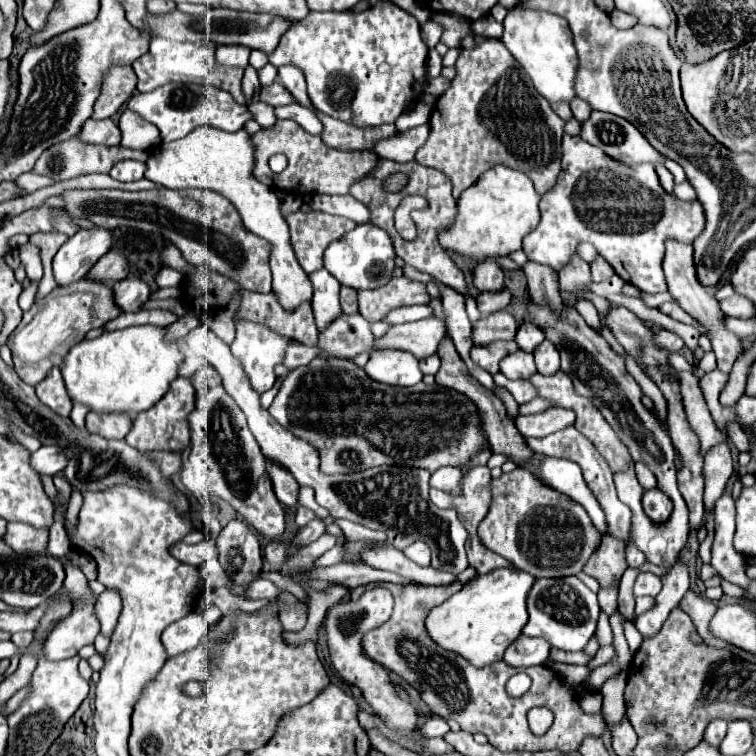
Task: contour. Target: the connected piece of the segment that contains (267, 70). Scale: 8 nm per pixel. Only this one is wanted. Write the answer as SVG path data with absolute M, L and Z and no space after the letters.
M266 64L264 68L258 70L258 76L260 76L260 84L262 86L270 86L276 80L276 68L272 64Z

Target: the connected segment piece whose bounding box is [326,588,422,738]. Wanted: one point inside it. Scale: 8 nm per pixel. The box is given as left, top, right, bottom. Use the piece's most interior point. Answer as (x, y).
(346, 622)

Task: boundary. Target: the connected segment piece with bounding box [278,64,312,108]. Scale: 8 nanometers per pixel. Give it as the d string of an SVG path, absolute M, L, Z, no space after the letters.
M292 64L290 66L280 66L278 68L278 78L282 82L282 86L286 90L292 92L292 96L306 108L312 108L310 100L308 100L308 94L306 94L306 82L304 82L304 76L300 72L300 68L294 68Z

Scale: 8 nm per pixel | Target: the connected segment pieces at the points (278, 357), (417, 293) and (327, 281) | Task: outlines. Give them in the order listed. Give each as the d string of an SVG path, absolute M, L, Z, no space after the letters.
M236 320L236 338L230 344L230 350L236 358L242 360L244 372L250 378L250 384L256 392L266 392L274 386L276 374L274 374L274 366L284 362L286 356L286 348L294 344L294 340L286 338L286 336L278 336L278 332L274 332L272 328L266 328L266 324L254 324L250 320Z
M392 278L390 284L374 292L358 292L358 312L368 322L382 320L390 310L412 304L430 304L432 296L426 292L422 282L408 278Z
M316 270L310 274L312 286L314 286L314 296L312 296L312 310L314 310L314 318L316 318L316 326L318 330L326 328L334 318L338 318L342 314L340 304L338 304L338 292L340 292L340 284L334 280L334 276L330 276L330 272Z

